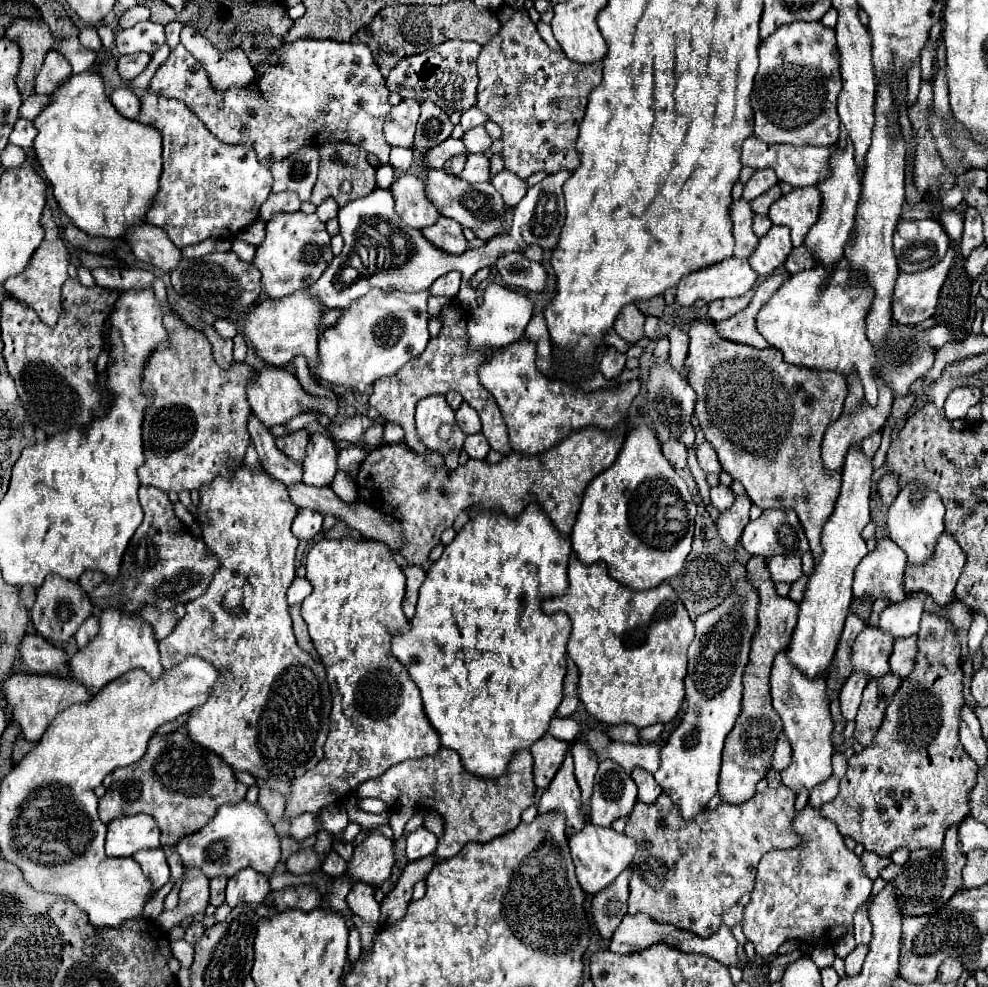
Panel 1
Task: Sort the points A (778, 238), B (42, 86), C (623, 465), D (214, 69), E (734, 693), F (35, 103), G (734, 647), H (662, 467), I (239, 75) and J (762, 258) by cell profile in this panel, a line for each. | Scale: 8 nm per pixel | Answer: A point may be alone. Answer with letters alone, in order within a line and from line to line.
A J
B
C H
D I
E G
F

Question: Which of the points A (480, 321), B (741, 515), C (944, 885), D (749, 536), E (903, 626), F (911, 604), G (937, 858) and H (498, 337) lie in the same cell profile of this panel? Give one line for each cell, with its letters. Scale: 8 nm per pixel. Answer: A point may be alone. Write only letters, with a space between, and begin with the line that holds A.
A H
B
C G
D
E F

